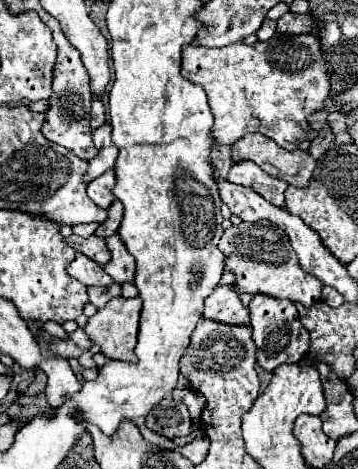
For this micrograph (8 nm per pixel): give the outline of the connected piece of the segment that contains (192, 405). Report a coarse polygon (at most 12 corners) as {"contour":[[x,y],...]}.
{"contour":[[188,391],[184,405],[192,421],[200,419],[204,409],[204,397],[196,391]]}

